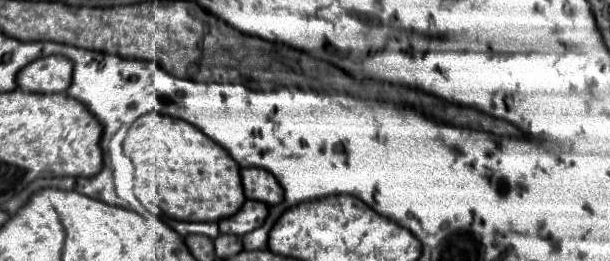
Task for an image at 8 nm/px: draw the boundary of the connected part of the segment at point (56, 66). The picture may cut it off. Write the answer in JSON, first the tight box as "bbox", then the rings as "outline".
{"bbox":[17,55,73,93],"outline":[[[49,55],[21,69],[17,85],[21,91],[29,93],[63,93],[71,85],[71,73],[73,65],[67,57]]]}

